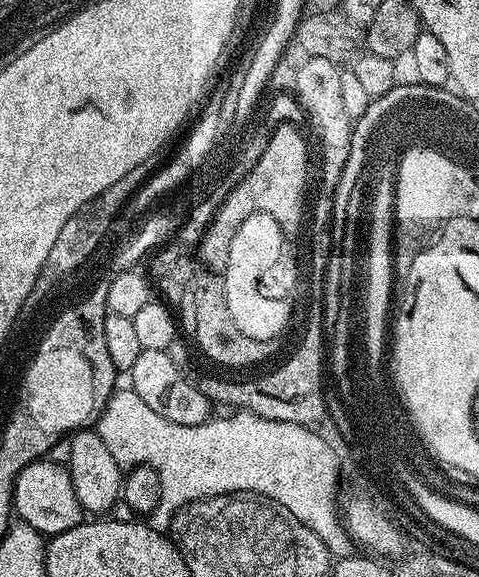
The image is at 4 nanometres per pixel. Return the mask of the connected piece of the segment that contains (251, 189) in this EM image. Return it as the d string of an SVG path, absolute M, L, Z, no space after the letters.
M295 124L276 127L257 164L254 164L249 174L240 180L220 203L219 211L213 216L205 236L200 239L198 256L207 260L205 268L222 275L229 260L229 244L233 240L233 232L237 232L237 228L241 228L241 224L249 216L262 212L283 222L287 230L295 230L299 191L303 182L303 151L309 143L299 129Z

